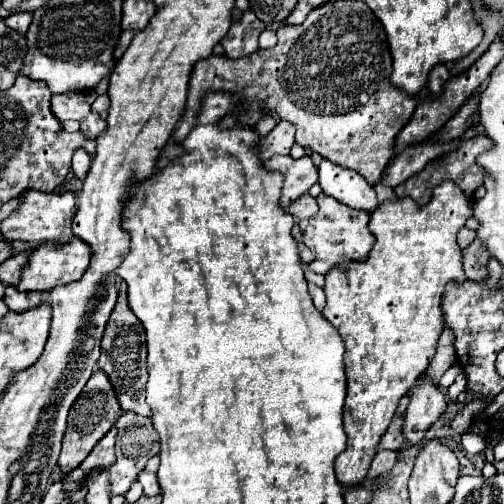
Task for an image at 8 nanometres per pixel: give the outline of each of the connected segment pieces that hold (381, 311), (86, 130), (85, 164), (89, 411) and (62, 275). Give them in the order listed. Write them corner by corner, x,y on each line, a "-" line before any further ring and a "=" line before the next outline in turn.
444,181
432,191
432,199
426,205
418,205
410,197
398,197
396,201
384,201
370,211
368,229
374,233
376,243
366,261
348,261
334,265
324,279
326,307
324,317
340,333
346,353
346,403
344,403
344,429
348,435
346,451
336,457
336,477
342,485
358,485
364,481
368,467
376,455
376,445
390,425
396,405
402,395
414,385
414,381
426,371
434,357
436,341
444,329
442,325
442,297
448,281
464,281
462,249
456,243
456,233
464,227
472,215
472,201
454,185
=
90,113
90,117
82,119
80,131
82,131
86,137
90,137
90,139
98,139
98,135
104,133
104,129
106,129
106,121
100,119
98,113
=
83,148
77,149
72,157
72,170
75,177
85,179
90,165
91,159
89,154
=
100,369
94,373
94,377
86,383
86,389
82,389
82,397
78,397
78,401
74,401
74,409
70,409
70,417
68,417
68,429
64,433
64,441
62,441
62,453
58,459
58,465
64,473
68,473
70,469
76,469
84,457
92,451
92,447
108,433
108,429
118,421
118,417
124,411
118,405
114,387
110,385
110,379
106,377
106,373
102,373
=
74,237
66,245
54,245
54,243
40,245
40,247
36,247
30,253
30,263
26,265
26,269
22,273
18,289
20,291
50,291
50,289
54,289
58,285
66,285
66,283
78,281
84,275
84,271
88,269
90,257
92,257
90,245
86,245
78,237

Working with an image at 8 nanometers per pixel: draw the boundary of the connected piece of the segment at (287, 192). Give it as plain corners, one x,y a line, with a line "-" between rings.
274,155
264,163
264,169
280,171
284,175
284,185
282,185
282,195
280,195
282,209
288,209
292,201
308,193
308,189
318,181
318,169
308,155
300,159
294,159
290,155
286,157

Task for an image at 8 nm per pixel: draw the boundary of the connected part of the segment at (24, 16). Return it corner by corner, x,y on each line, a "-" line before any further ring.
16,11
16,13
10,13
6,17
6,25
12,27
12,29
16,29
22,35
28,31
30,21
32,21
32,13
28,13
28,11

